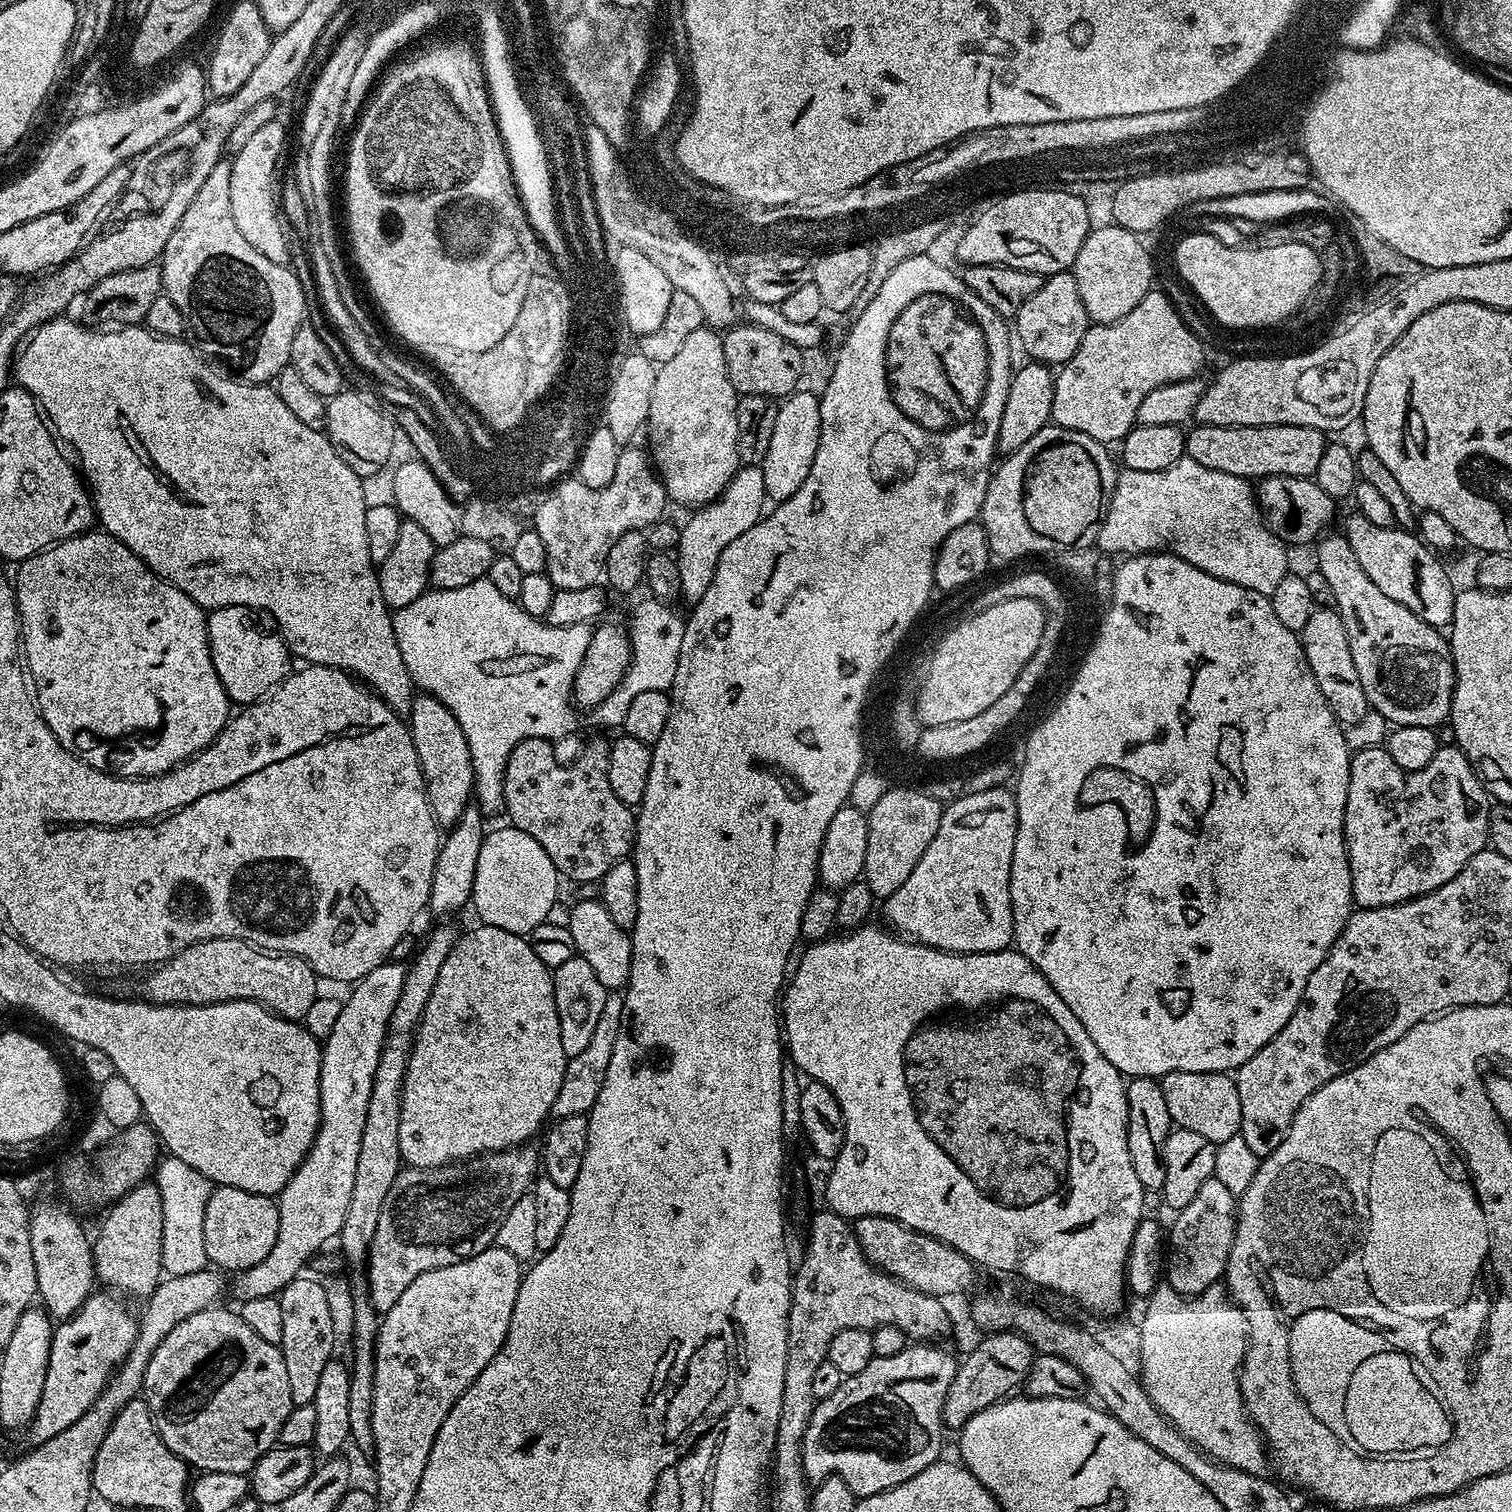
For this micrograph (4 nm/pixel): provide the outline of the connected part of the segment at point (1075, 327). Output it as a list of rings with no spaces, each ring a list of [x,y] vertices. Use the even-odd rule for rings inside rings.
[[[1071,271],[1047,277],[1038,294],[1034,294],[1014,317],[1014,336],[1019,347],[1021,344],[1033,361],[1049,366],[1063,366],[1082,346],[1082,338],[1089,327],[1086,306],[1082,306],[1082,294],[1078,294],[1078,282]]]

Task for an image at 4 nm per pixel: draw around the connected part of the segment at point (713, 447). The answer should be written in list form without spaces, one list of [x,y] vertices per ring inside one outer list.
[[[711,327],[694,330],[694,334],[689,334],[686,343],[679,348],[678,355],[657,367],[646,431],[652,439],[650,459],[658,469],[659,478],[673,505],[689,504],[689,509],[695,510],[713,504],[732,481],[737,468],[741,467],[738,458],[737,399],[736,387],[730,382],[730,374],[726,374],[724,337]]]

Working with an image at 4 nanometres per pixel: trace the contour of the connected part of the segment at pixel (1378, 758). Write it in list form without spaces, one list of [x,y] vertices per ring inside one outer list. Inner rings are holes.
[[[1384,746],[1358,750],[1351,753],[1351,758],[1344,841],[1352,875],[1352,899],[1359,907],[1381,908],[1430,894],[1438,886],[1446,886],[1474,854],[1489,847],[1490,797],[1460,748],[1440,747],[1430,766],[1413,772],[1402,770]]]

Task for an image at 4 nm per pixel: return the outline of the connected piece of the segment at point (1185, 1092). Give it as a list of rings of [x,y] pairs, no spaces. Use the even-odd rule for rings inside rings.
[[[1178,1070],[1159,1077],[1162,1098],[1166,1098],[1166,1110],[1170,1110],[1170,1118],[1176,1128],[1194,1130],[1194,1134],[1202,1134],[1211,1144],[1217,1145],[1226,1142],[1226,1138],[1240,1135],[1242,1122],[1242,1102],[1238,1102],[1236,1081],[1231,1075],[1223,1072],[1191,1072]]]

